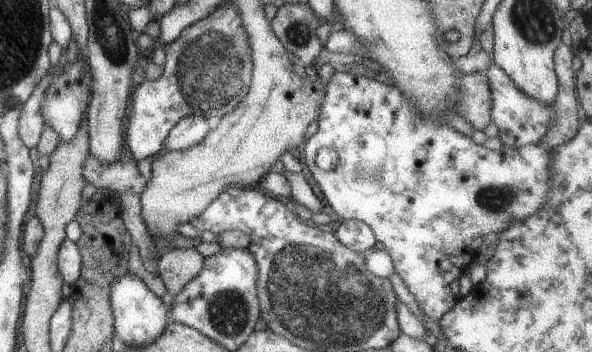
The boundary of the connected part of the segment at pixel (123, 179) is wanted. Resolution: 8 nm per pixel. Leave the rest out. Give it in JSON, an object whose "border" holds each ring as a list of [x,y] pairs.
{"border":[[[89,155],[82,165],[82,179],[84,183],[91,183],[96,188],[105,187],[109,191],[124,193],[130,191],[134,195],[140,195],[147,181],[140,175],[136,168],[137,160],[116,160],[114,163],[100,163]]]}

